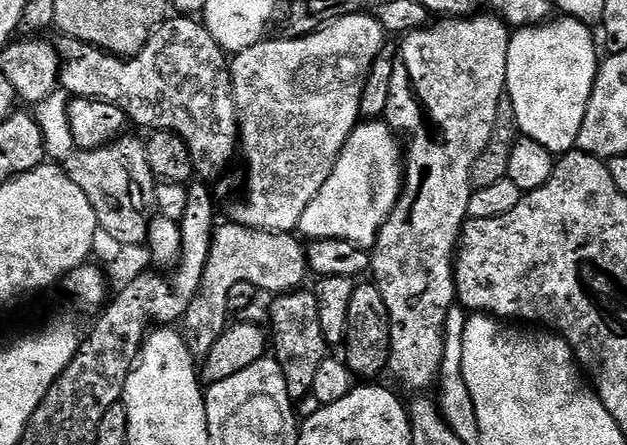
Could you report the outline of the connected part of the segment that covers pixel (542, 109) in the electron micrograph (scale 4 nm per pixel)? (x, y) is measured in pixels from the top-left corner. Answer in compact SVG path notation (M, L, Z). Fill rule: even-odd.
M559 16L541 26L518 27L511 35L505 93L511 98L515 123L519 126L522 137L537 140L541 148L549 148L549 152L556 156L576 149L581 120L585 120L585 108L589 108L589 96L593 96L593 84L597 80L601 54L595 51L595 38L591 34L594 34L592 27L586 26L584 22Z

